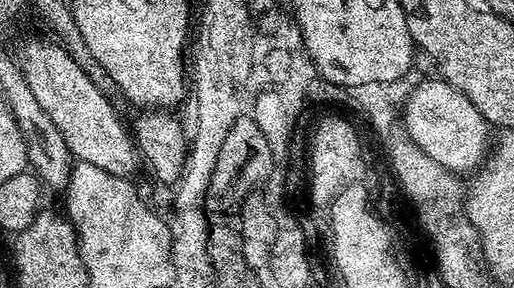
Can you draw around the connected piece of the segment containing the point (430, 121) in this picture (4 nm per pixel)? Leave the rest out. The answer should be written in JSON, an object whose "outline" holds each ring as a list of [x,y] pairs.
{"outline":[[[428,77],[420,82],[424,83],[418,84],[416,92],[409,99],[407,96],[402,103],[403,134],[422,149],[426,156],[439,159],[452,172],[475,172],[485,162],[486,152],[490,147],[490,124],[484,120],[482,113],[478,113],[478,109],[474,109],[474,105],[470,105],[466,96],[456,91],[444,78]]]}

